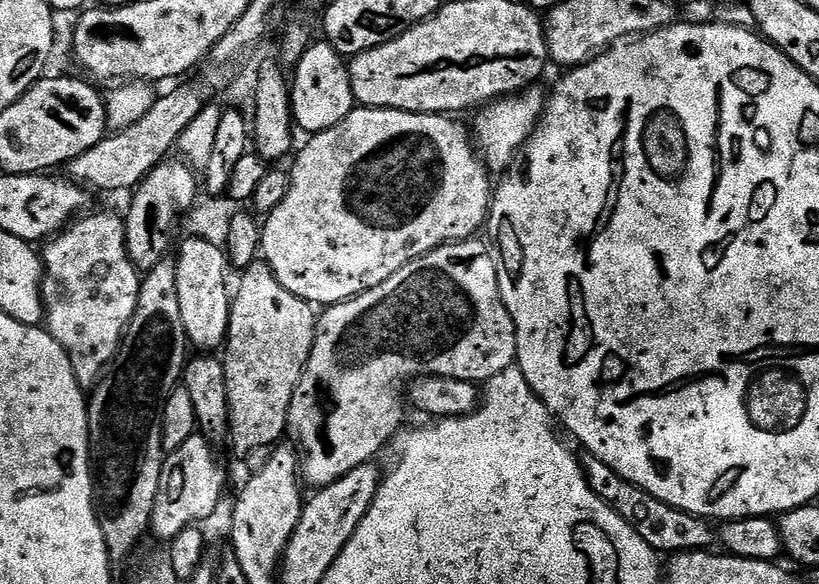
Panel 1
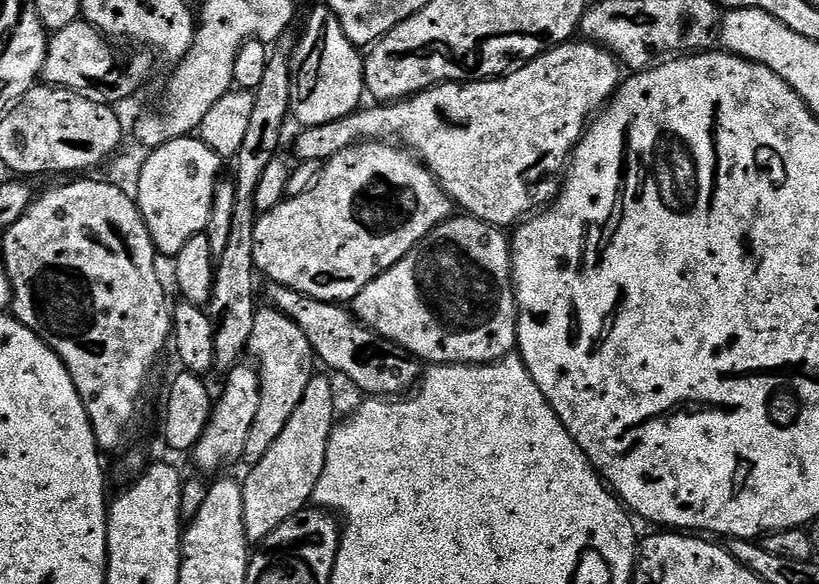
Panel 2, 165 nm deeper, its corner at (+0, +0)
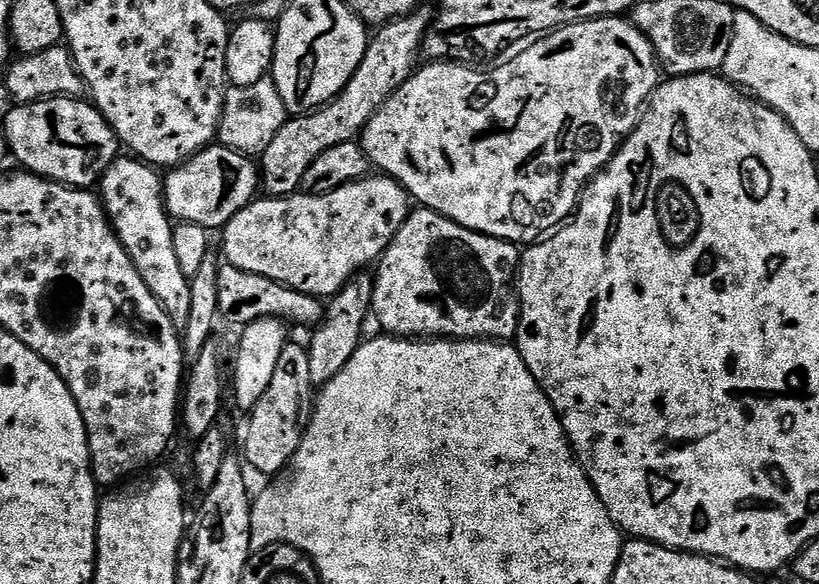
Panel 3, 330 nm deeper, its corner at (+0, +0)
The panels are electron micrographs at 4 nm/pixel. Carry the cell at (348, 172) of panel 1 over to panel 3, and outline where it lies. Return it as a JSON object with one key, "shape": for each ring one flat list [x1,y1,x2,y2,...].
{"shape":[[369,174,362,180,355,180,321,196,293,194,279,198,257,198,224,225,223,259,238,266,238,270,250,270,250,274,274,278,307,296,331,298,341,292,357,272,365,271,379,261,406,222,409,211,408,193,402,185,383,174]]}

